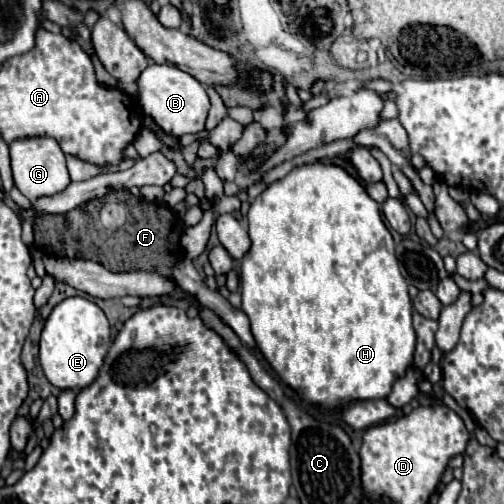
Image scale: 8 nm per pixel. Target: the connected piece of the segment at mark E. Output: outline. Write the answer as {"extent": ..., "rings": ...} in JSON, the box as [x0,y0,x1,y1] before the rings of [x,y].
{"extent":[40,296,110,390],"rings":[[[80,296],[62,300],[50,312],[40,338],[40,366],[48,382],[60,390],[82,390],[90,386],[98,376],[110,340],[110,324],[92,300]]]}

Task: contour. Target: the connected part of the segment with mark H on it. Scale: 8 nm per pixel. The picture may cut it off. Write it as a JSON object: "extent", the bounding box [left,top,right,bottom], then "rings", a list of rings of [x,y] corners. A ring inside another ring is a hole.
{"extent":[242,164,416,410],"rings":[[[310,164],[294,168],[290,174],[286,174],[282,180],[270,184],[268,190],[264,190],[250,206],[248,212],[248,234],[252,240],[252,246],[248,254],[242,258],[242,310],[250,318],[250,328],[258,346],[258,352],[264,356],[268,366],[274,370],[274,374],[292,390],[300,394],[302,400],[312,404],[320,410],[336,410],[346,408],[354,400],[378,400],[386,398],[392,392],[394,380],[402,376],[402,372],[412,364],[416,334],[412,328],[412,300],[408,294],[406,280],[400,274],[398,260],[394,254],[394,240],[388,228],[382,222],[380,204],[374,202],[364,186],[350,176],[340,166],[326,166],[326,164]]]}

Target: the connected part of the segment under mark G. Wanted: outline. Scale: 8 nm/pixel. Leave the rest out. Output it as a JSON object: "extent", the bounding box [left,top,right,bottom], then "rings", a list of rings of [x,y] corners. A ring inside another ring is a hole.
{"extent":[8,136,70,200],"rings":[[[50,136],[20,138],[20,140],[10,142],[8,146],[10,146],[10,166],[12,166],[14,184],[28,200],[58,194],[70,184],[64,152],[60,150],[60,146],[54,138],[50,138]]]}

